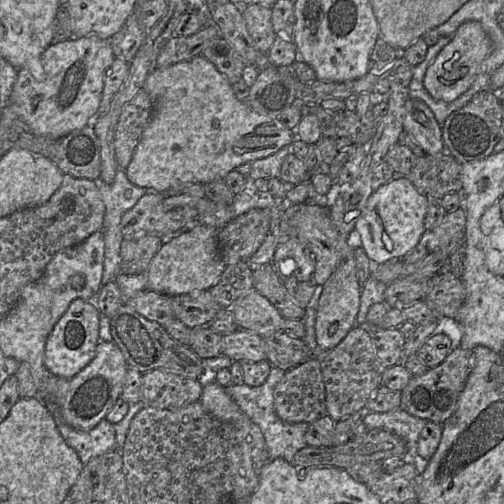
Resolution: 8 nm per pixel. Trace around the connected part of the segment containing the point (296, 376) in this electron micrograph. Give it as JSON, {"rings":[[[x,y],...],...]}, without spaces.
{"rings":[[[318,358],[286,371],[274,389],[274,409],[277,416],[288,423],[312,423],[327,415],[326,390]]]}

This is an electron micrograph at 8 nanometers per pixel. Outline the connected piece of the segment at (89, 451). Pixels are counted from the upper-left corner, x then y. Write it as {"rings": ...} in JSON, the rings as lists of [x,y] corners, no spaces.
{"rings":[[[42,398],[42,401],[52,414],[61,436],[76,451],[83,465],[96,456],[116,449],[114,424],[105,418],[88,431],[77,430],[64,422],[54,399]]]}

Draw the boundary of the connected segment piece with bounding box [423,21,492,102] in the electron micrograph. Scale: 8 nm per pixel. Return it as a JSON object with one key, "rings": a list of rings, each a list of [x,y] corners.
{"rings":[[[477,21],[464,22],[427,68],[423,79],[425,89],[435,100],[454,101],[469,89],[491,49],[491,40],[481,24]]]}

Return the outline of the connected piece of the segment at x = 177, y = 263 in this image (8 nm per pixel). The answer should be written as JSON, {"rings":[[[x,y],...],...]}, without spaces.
{"rings":[[[197,226],[178,237],[165,239],[146,271],[148,289],[173,297],[214,286],[227,267],[218,248],[218,231],[211,226]]]}

